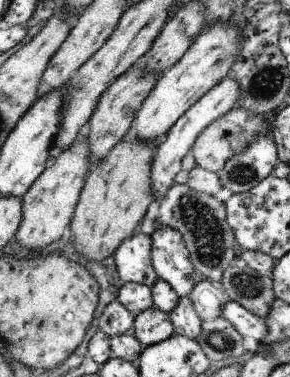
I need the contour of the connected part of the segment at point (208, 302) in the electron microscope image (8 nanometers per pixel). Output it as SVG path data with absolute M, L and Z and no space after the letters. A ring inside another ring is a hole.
M199 281L188 294L195 314L202 321L215 320L223 310L223 294L211 284L211 281Z

